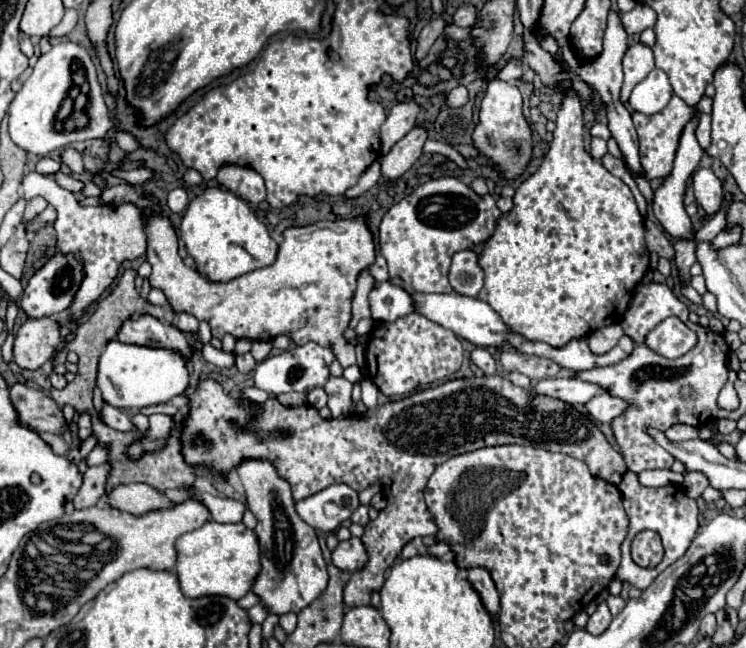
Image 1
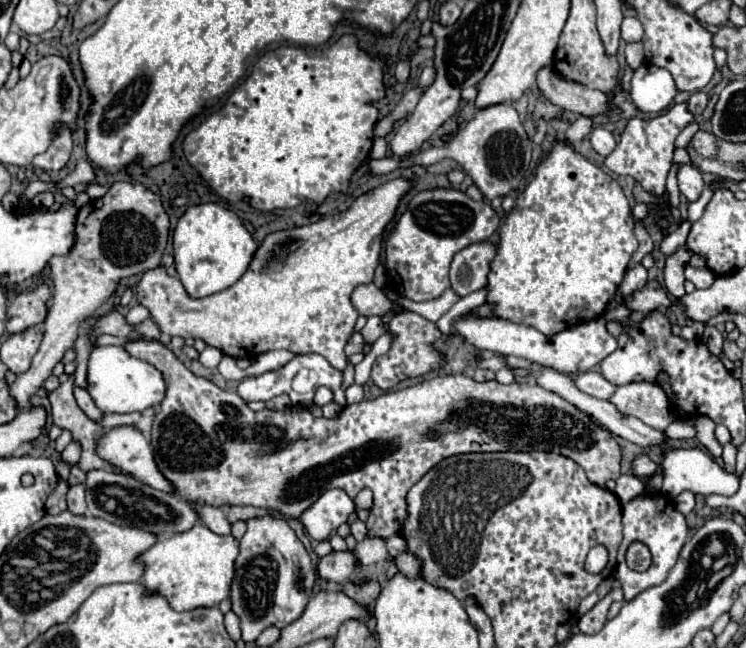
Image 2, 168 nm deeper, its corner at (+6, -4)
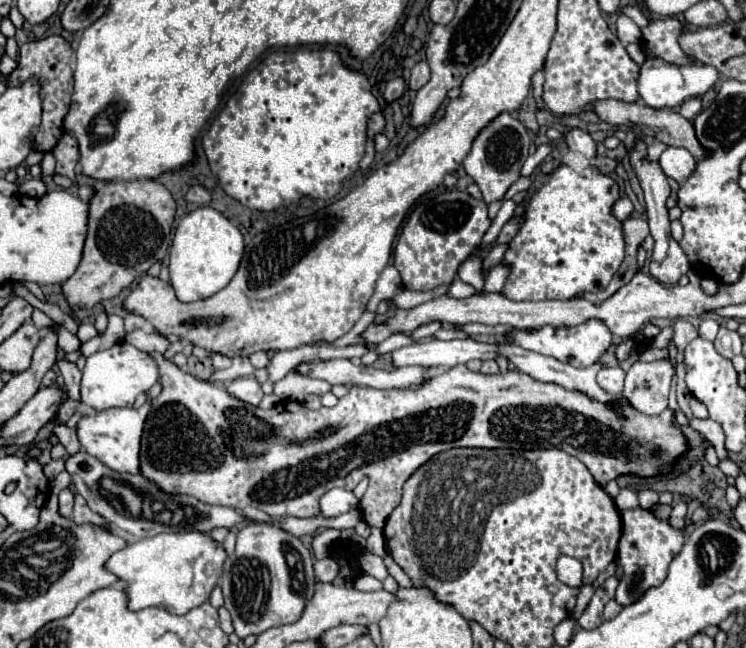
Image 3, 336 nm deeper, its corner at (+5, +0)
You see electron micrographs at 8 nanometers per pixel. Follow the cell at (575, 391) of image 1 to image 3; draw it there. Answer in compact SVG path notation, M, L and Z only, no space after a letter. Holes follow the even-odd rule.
M603 368L597 374L597 382L603 390L607 390L609 394L619 396L623 392L623 378L625 378L625 370L623 368Z

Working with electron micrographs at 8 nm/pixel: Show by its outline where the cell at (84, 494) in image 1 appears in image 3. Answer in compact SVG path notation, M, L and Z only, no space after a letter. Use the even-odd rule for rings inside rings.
M65 488L59 494L59 514L63 518L71 518L71 514L73 514L73 492L69 488Z

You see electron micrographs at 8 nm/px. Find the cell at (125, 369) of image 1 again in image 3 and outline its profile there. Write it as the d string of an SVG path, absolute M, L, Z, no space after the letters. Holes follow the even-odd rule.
M119 342L113 348L95 352L87 358L81 378L81 402L95 410L133 406L137 394L147 392L157 382L157 378L159 370L149 354L137 350L127 342Z

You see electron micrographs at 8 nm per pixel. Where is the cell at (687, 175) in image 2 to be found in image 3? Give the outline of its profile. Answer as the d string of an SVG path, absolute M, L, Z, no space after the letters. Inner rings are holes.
M669 146L661 158L659 158L659 164L661 164L661 170L677 180L677 182L683 182L691 176L691 172L695 170L695 158L689 154L689 150L685 148L675 148L675 146Z

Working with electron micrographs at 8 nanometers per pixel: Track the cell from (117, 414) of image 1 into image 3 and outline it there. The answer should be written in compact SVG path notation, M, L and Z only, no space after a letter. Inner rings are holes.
M57 348L57 366L59 366L59 372L65 380L65 388L67 388L67 396L73 398L73 400L79 400L79 384L81 384L81 372L79 368L69 362L65 358L65 352L61 348Z

